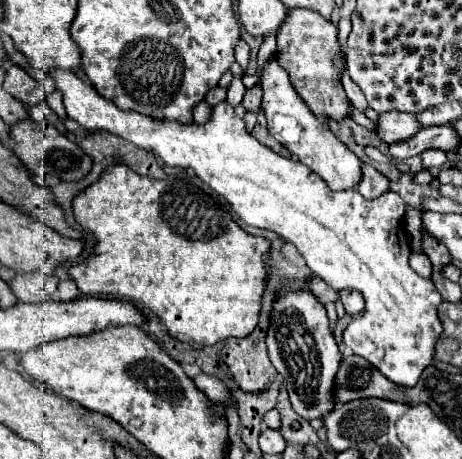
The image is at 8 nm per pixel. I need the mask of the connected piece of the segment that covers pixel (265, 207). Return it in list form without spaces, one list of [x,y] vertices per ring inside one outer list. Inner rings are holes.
[[[56,68],[48,70],[48,76],[54,80],[56,90],[62,92],[66,116],[76,120],[86,130],[108,130],[114,136],[120,136],[134,146],[162,158],[166,166],[180,166],[192,168],[196,176],[208,184],[218,196],[222,196],[232,212],[250,226],[266,228],[280,238],[290,240],[296,244],[300,256],[306,260],[308,268],[322,278],[334,290],[358,290],[364,294],[366,310],[360,318],[352,320],[342,334],[342,342],[358,356],[366,358],[372,366],[376,366],[388,380],[400,386],[414,386],[422,370],[434,358],[434,344],[438,334],[442,332],[442,324],[438,320],[436,308],[440,306],[442,298],[432,280],[420,278],[408,264],[410,258],[410,244],[404,232],[404,200],[396,192],[388,192],[380,198],[366,200],[356,190],[328,190],[326,182],[314,174],[302,162],[294,162],[272,152],[268,146],[260,144],[252,134],[246,132],[246,126],[240,118],[236,118],[234,108],[226,102],[214,106],[206,124],[182,124],[182,122],[164,122],[154,120],[144,114],[136,114],[130,110],[120,110],[112,100],[100,96],[90,84],[84,82],[72,70]]]

